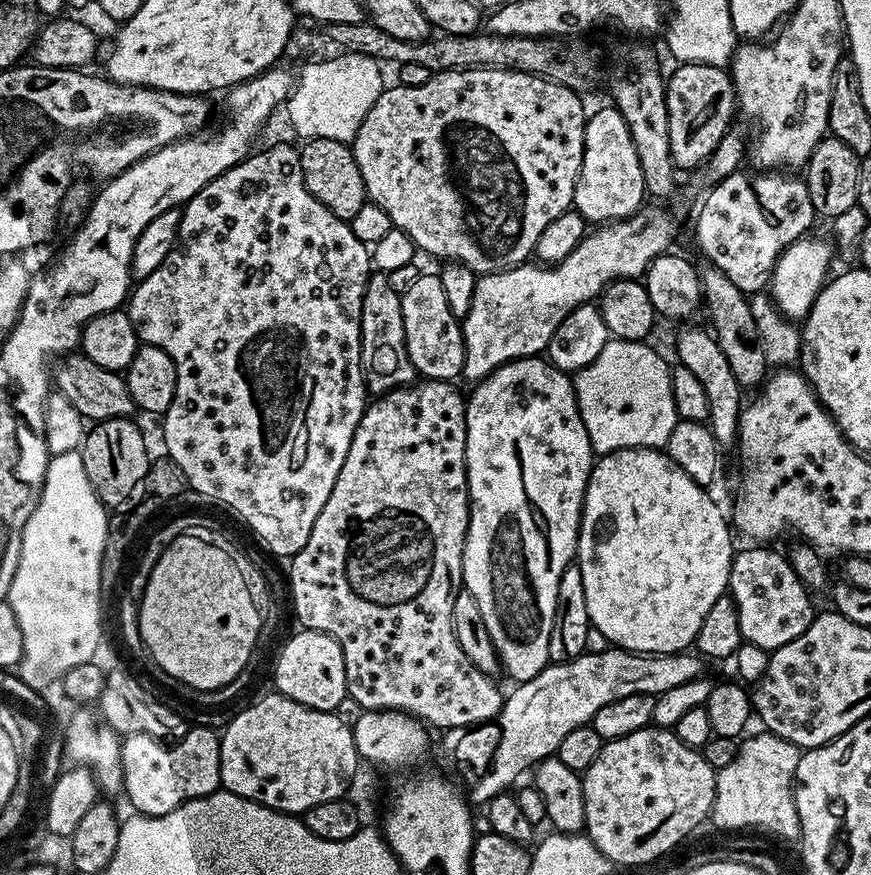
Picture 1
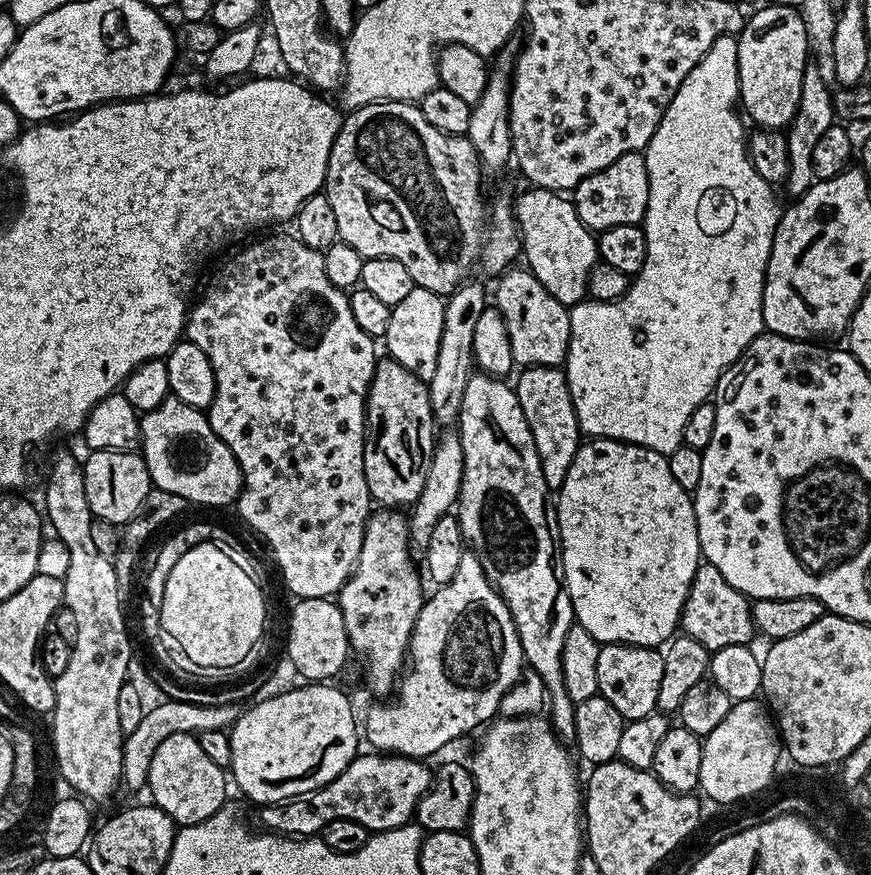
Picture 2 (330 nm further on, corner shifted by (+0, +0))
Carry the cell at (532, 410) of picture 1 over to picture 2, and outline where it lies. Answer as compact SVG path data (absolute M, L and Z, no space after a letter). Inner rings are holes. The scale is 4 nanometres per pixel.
M465 558L458 566L458 574L454 574L454 578L449 584L439 585L435 589L436 593L429 595L425 599L424 607L421 608L420 614L416 619L416 625L412 631L412 642L408 645L408 655L406 657L406 667L403 669L402 675L398 680L398 696L400 692L400 704L388 704L392 702L376 702L376 705L368 712L368 717L363 717L362 732L368 735L368 740L373 749L385 754L394 756L411 756L413 758L428 758L424 756L432 756L435 752L443 750L447 744L455 742L459 736L464 736L467 732L472 732L476 727L487 725L499 713L502 696L506 694L506 690L510 690L510 686L514 686L514 682L518 682L521 672L525 671L524 655L522 654L522 642L518 638L518 630L514 624L514 618L506 602L502 599L499 592L496 591L490 581L486 578L486 574L482 570L479 559Z

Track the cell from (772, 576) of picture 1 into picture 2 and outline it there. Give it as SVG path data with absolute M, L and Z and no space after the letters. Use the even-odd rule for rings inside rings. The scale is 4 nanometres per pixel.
M701 562L680 615L680 628L683 635L702 642L709 653L722 650L722 646L751 645L752 636L757 635L756 623L752 621L752 606L753 601L734 590L734 586L730 586L726 578L714 570L714 566Z

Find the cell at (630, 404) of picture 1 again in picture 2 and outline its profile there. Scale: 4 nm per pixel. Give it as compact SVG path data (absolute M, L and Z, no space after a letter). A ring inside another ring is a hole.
M725 34L712 43L708 53L698 62L698 66L694 66L694 70L690 70L690 74L686 74L682 86L678 86L666 114L650 138L648 147L643 149L646 174L650 178L650 198L642 221L648 250L648 257L642 270L636 273L628 291L619 300L588 298L579 304L571 305L572 334L568 347L566 375L570 398L574 402L580 430L585 437L601 440L625 440L628 444L641 444L655 452L665 454L672 452L679 444L684 443L686 421L690 419L690 414L694 414L694 410L698 410L700 404L705 403L715 393L716 384L720 381L724 369L739 360L741 354L746 350L746 346L750 346L750 342L754 342L754 338L765 331L762 318L764 275L774 242L774 234L780 224L782 208L776 205L776 196L772 193L775 192L773 185L767 184L762 178L762 174L758 174L758 170L754 170L752 159L748 157L746 131L744 132L745 121L738 111L740 75L738 74L736 41L735 35Z

